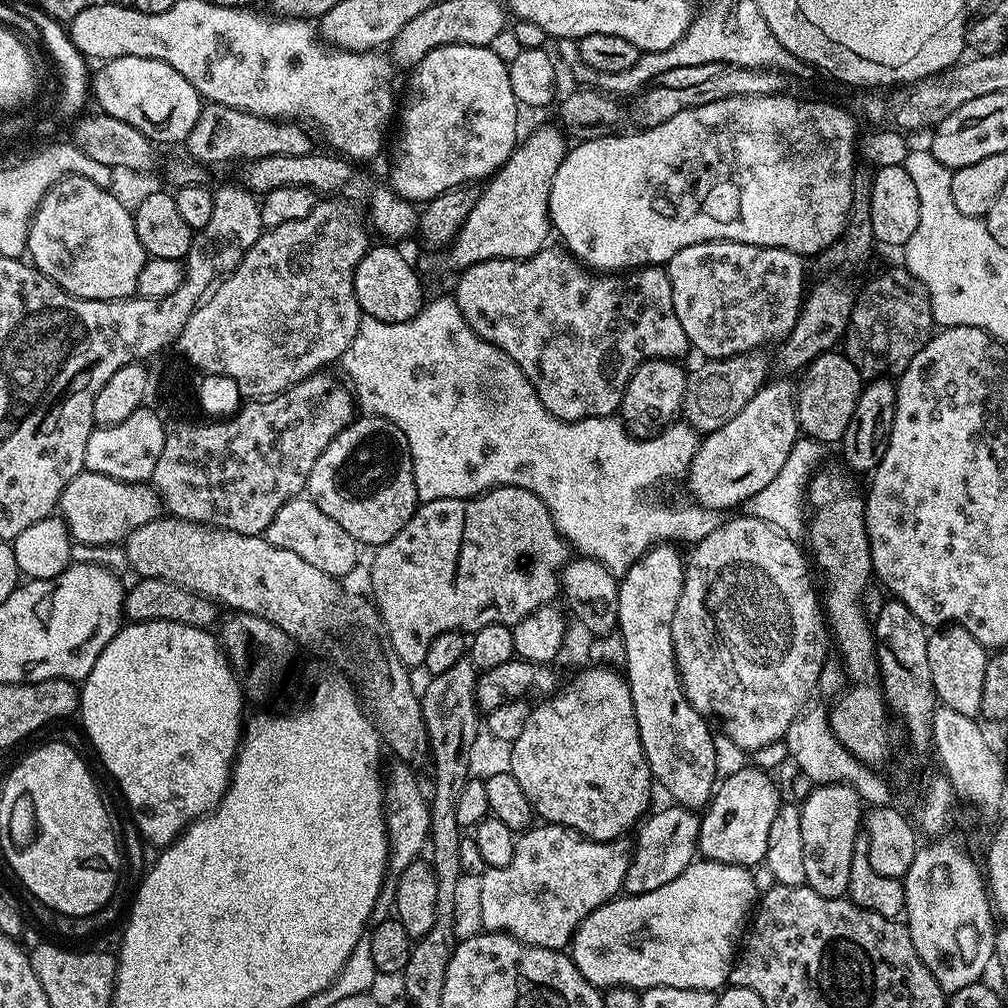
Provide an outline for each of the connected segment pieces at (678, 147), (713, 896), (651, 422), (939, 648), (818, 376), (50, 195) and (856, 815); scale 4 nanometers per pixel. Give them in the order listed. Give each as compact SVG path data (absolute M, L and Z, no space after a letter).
M789 94L775 96L735 96L722 98L709 104L693 104L691 108L674 114L666 122L653 128L635 130L629 136L607 134L581 143L581 148L573 147L564 157L558 174L554 174L554 186L550 190L548 218L551 227L564 239L563 247L571 252L581 264L604 274L621 270L664 266L678 250L694 246L698 242L711 240L737 240L754 246L774 246L797 252L805 258L815 257L825 252L829 246L840 239L846 226L852 197L853 158L857 155L858 131L856 120L844 108L827 104L824 100L795 100Z
M697 858L692 861L674 882L666 882L666 886L658 886L658 890L643 892L637 896L621 894L615 900L607 900L598 910L591 912L587 918L576 928L572 935L570 955L576 963L576 968L593 984L594 987L607 990L610 988L634 988L647 990L650 988L681 988L682 990L702 990L703 992L716 992L723 989L729 983L732 974L732 965L738 955L738 945L746 932L746 925L750 920L750 913L757 903L758 893L755 888L753 873L741 866L741 864L723 864L713 860Z
M643 360L634 370L618 409L625 428L634 436L657 436L677 419L684 403L688 372L676 360Z
M944 626L933 631L928 637L928 657L937 701L945 708L958 710L958 714L979 717L989 655L989 649L983 648L965 628Z
M833 350L822 353L818 358L814 358L804 369L799 377L796 388L796 421L800 423L800 432L807 439L819 440L825 446L843 441L846 434L846 426L850 426L850 418L854 414L854 406L860 397L862 387L862 377L859 370L849 362L843 351Z
M65 176L59 180L53 188L42 198L42 202L37 206L36 213L32 215L32 225L28 227L28 246L27 255L31 263L46 278L50 278L62 290L66 290L72 296L77 296L83 300L127 300L137 295L138 274L142 273L142 268L146 261L146 253L142 242L138 242L138 230L134 230L134 215L118 197L112 193L112 190L98 186L90 182L90 178L85 176Z
M822 784L813 787L799 805L802 847L805 854L807 887L823 896L843 897L850 882L850 858L854 842L862 831L862 801L849 784Z

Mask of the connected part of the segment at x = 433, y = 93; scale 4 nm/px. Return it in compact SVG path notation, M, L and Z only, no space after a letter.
M451 44L450 46L438 46L438 50L430 50L426 58L417 64L411 73L412 81L408 84L408 93L403 93L402 107L398 112L398 124L404 129L396 140L396 153L392 156L392 180L390 187L402 198L413 202L427 202L452 188L471 185L473 182L487 181L502 165L510 158L510 154L517 146L518 135L516 136L516 110L518 103L512 90L510 90L510 74L508 73L508 60L496 53L497 49L492 46L468 46L466 44Z

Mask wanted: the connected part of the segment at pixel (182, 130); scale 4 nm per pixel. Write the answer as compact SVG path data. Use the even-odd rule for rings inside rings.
M127 56L101 63L97 68L91 77L90 92L96 95L96 104L100 107L97 109L103 115L118 118L134 126L134 130L142 130L142 134L160 146L187 141L200 117L202 98L174 66L154 58Z

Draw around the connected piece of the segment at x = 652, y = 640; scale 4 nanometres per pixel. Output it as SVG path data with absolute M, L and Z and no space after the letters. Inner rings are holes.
M665 542L653 546L646 555L638 562L634 562L634 566L630 566L630 570L626 575L619 577L618 583L618 618L616 619L616 627L618 635L622 643L626 646L626 662L622 666L626 673L626 679L630 686L630 694L634 702L634 718L638 718L638 734L642 738L642 750L646 754L646 762L652 771L652 779L657 785L660 784L673 796L675 803L682 808L691 808L693 810L703 810L708 807L708 801L712 799L712 793L718 783L718 775L716 776L716 744L712 741L712 732L708 729L709 721L700 715L698 710L694 710L694 706L686 698L684 687L680 681L680 671L676 668L676 655L674 654L674 638L672 637L672 619L674 618L674 610L678 606L678 598L682 594L682 586L684 585L684 566L685 557L680 557L680 552L675 543Z

